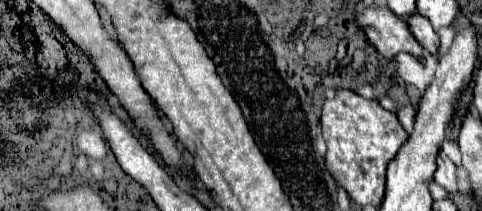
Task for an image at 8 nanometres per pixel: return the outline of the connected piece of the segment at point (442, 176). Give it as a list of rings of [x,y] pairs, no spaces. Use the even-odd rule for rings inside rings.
[[[440,151],[436,165],[438,165],[438,169],[434,173],[434,181],[438,185],[442,185],[448,193],[454,193],[456,191],[456,167],[454,167],[454,163],[446,157],[444,151]]]

